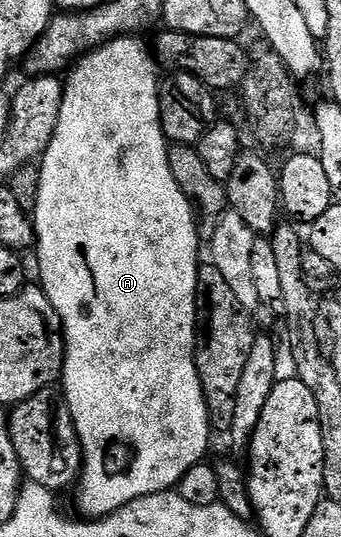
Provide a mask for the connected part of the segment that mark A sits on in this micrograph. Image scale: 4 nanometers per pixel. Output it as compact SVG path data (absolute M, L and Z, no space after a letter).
M139 36L115 38L114 41L107 42L106 45L100 46L99 49L91 51L86 58L82 59L82 61L66 75L65 85L63 87L61 120L57 120L57 132L53 136L49 148L43 154L41 159L41 165L43 165L43 167L39 170L39 195L35 198L35 210L33 206L35 241L37 243L37 251L39 250L40 280L38 279L38 281L41 283L41 289L49 296L49 304L53 304L53 308L59 317L59 322L63 325L63 344L65 349L63 351L61 389L64 398L67 400L67 407L71 410L71 415L73 416L75 427L77 428L79 443L83 449L83 469L77 483L80 510L78 513L87 520L94 520L117 512L122 506L129 504L133 500L137 500L141 496L174 491L179 485L181 476L185 476L185 472L189 472L189 468L200 465L200 463L206 459L203 457L207 454L207 445L211 442L211 434L213 435L211 417L207 411L207 401L203 395L201 380L199 379L199 373L197 372L197 364L195 363L195 293L199 287L199 267L201 265L201 259L199 259L199 245L201 245L201 239L199 237L199 227L197 225L197 214L193 209L191 202L181 192L177 180L173 180L173 172L169 168L169 156L167 155L169 143L166 136L163 134L161 112L159 111L159 87L161 85L161 78L160 75L155 75L157 63L153 57L152 51L149 49L148 43L146 46L146 44L142 42L143 40L144 39Z

